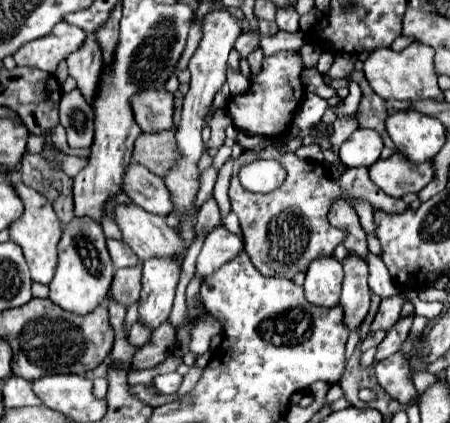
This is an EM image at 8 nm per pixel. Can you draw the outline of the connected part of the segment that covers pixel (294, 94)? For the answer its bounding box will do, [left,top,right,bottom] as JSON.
[228,50,304,136]

